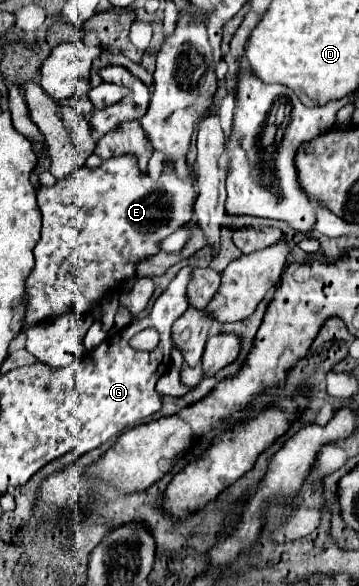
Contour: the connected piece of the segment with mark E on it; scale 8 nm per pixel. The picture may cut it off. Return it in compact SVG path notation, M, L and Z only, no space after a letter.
M121 155L121 157L113 157L113 159L107 159L101 163L101 167L97 169L89 169L89 167L81 167L77 171L73 171L69 177L57 181L53 187L39 187L37 189L37 205L43 213L43 229L41 229L41 239L39 243L35 245L33 253L35 253L35 267L33 271L29 273L29 279L25 281L25 295L27 295L27 307L25 307L25 323L23 323L23 331L27 327L33 327L33 325L39 325L39 323L45 323L49 319L55 319L59 315L65 315L65 313L77 313L77 315L87 315L91 313L91 309L103 299L105 293L109 291L119 291L123 287L125 281L133 279L135 277L135 269L137 269L137 263L143 261L143 259L149 259L153 255L159 253L159 245L165 237L169 237L171 233L175 233L179 227L187 225L191 219L193 219L193 201L197 199L197 189L195 189L195 171L193 169L187 169L187 175L185 177L179 177L175 167L173 165L165 165L159 179L153 181L149 177L149 173L141 171L139 165L137 165L137 159L133 155Z

